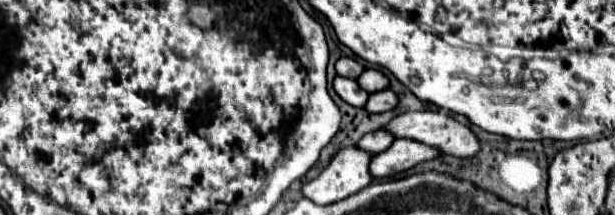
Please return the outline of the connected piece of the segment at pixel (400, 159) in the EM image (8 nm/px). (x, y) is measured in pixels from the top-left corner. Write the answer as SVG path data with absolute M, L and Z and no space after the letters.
M396 139L390 149L378 153L372 159L370 169L372 169L374 177L390 177L390 175L406 171L422 161L430 161L438 155L440 155L440 151L426 143L418 143L412 139Z

